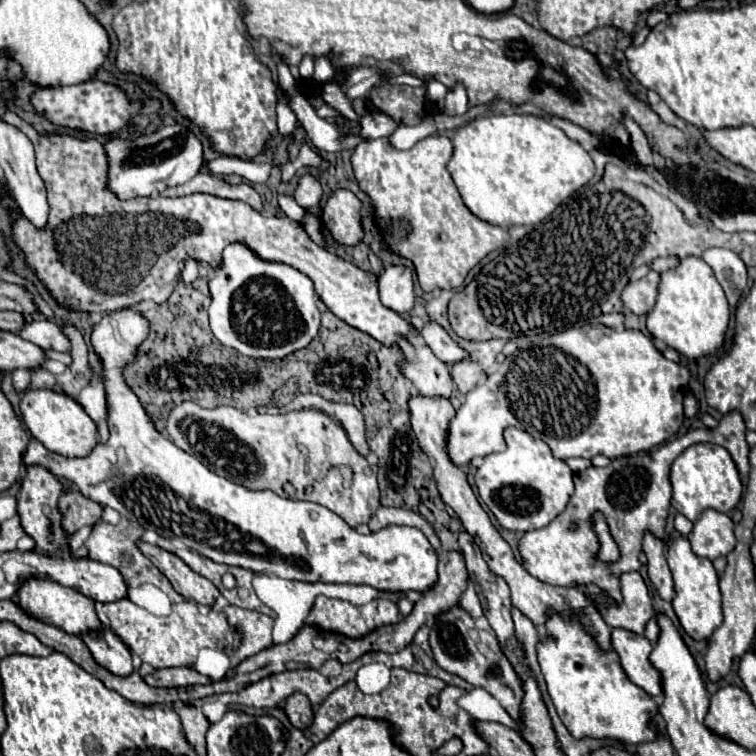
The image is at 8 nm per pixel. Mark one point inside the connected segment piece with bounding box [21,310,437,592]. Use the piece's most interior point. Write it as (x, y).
(161, 487)

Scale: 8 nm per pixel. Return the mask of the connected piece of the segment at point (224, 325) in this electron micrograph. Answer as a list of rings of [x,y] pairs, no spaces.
[[[231,244],[223,250],[223,264],[209,280],[211,306],[209,320],[215,338],[253,358],[283,358],[305,348],[319,330],[317,296],[311,278],[299,270],[263,262],[243,244]]]

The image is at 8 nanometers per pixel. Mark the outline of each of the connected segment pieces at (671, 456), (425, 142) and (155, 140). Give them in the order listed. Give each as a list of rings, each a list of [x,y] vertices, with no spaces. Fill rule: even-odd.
[[[739,414],[723,416],[715,430],[709,430],[709,428],[689,430],[685,436],[675,438],[649,452],[615,458],[605,468],[591,466],[587,470],[575,472],[573,476],[575,492],[565,512],[561,512],[547,526],[533,532],[525,532],[523,538],[519,540],[519,554],[523,558],[523,568],[531,576],[553,586],[597,584],[615,602],[621,604],[623,596],[619,586],[619,574],[641,570],[639,554],[643,552],[643,538],[647,532],[651,532],[657,538],[663,538],[665,534],[665,520],[671,506],[669,466],[683,450],[687,450],[691,444],[697,444],[697,442],[713,442],[723,446],[731,454],[733,462],[737,464],[741,478],[749,476],[749,470],[751,470],[747,460],[749,446],[745,442],[745,426]],[[595,510],[605,514],[611,526],[611,534],[615,534],[615,540],[619,542],[621,560],[615,562],[615,566],[599,566],[599,562],[595,562],[595,550],[599,548],[599,544],[595,542],[595,534],[591,534],[591,526],[587,526]]]
[[[427,136],[419,140],[411,150],[403,150],[403,152],[397,152],[391,146],[387,146],[387,138],[377,138],[371,142],[359,144],[351,156],[355,178],[359,182],[359,188],[371,198],[375,222],[383,234],[385,246],[391,252],[413,262],[419,284],[425,292],[433,292],[435,288],[445,288],[445,290],[459,288],[465,276],[469,274],[469,270],[481,258],[501,248],[509,240],[509,234],[505,228],[491,226],[475,218],[467,210],[467,206],[463,204],[451,180],[451,174],[447,172],[447,162],[451,160],[451,154],[453,154],[453,144],[447,136]]]
[[[173,124],[157,130],[151,136],[119,138],[109,136],[105,142],[107,154],[107,190],[121,200],[161,194],[167,188],[189,182],[203,164],[203,146],[185,126]]]

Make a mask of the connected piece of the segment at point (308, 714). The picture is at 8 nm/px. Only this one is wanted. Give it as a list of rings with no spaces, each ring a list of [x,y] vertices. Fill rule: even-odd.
[[[295,692],[287,698],[287,704],[285,704],[285,714],[287,718],[291,720],[291,724],[299,730],[305,730],[307,726],[311,726],[313,722],[313,710],[311,710],[311,702],[305,694],[301,692]]]

